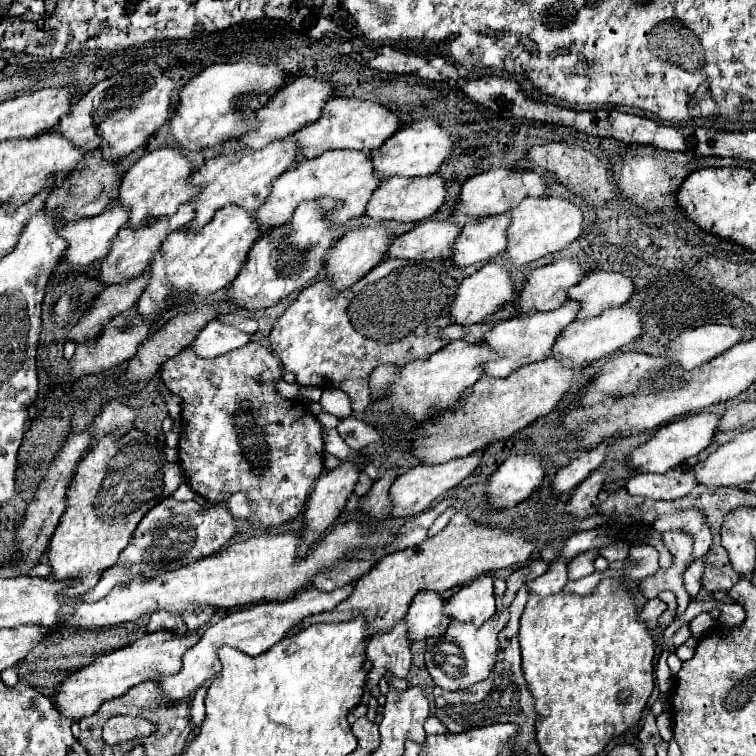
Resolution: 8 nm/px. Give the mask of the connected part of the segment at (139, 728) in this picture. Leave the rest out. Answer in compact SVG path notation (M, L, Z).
M112 717L104 725L104 741L118 745L122 741L132 741L134 737L150 735L156 727L148 723L146 719L134 719L134 717Z

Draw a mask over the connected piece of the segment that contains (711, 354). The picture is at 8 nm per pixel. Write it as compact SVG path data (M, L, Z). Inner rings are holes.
M702 325L682 331L668 347L668 357L684 369L696 369L742 341L742 331L730 325Z

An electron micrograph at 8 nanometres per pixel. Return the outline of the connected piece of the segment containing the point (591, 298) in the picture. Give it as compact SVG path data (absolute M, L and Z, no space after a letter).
M592 271L582 279L582 283L572 287L570 299L582 303L578 319L584 319L584 317L600 315L604 309L624 305L634 291L636 285L632 277L628 277L626 273Z

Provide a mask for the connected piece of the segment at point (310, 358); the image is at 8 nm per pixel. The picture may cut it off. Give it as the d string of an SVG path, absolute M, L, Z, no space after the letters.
M384 259L376 269L348 289L336 289L330 279L316 281L314 285L302 289L296 301L274 323L270 331L270 345L278 353L284 371L294 373L300 385L314 385L320 389L334 385L350 397L352 411L364 411L376 399L370 391L370 375L378 365L392 363L396 367L404 367L410 361L428 359L432 353L448 345L450 339L442 339L440 333L452 323L450 303L456 289L458 281L440 259L420 263Z

